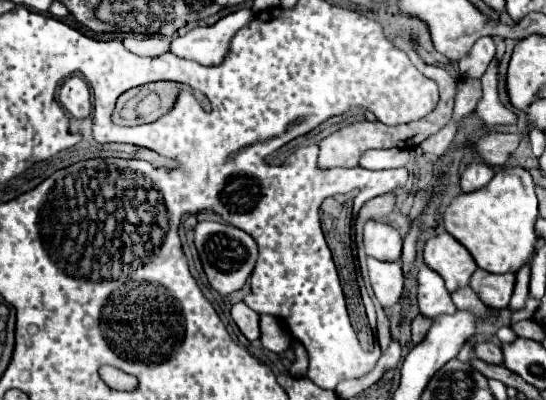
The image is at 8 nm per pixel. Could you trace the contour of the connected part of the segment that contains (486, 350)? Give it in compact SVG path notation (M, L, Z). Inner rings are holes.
M475 343L473 345L473 353L475 353L475 357L477 359L481 359L481 361L487 361L487 363L493 363L493 365L501 365L503 361L501 361L501 349L499 349L499 345L495 345L495 343Z

